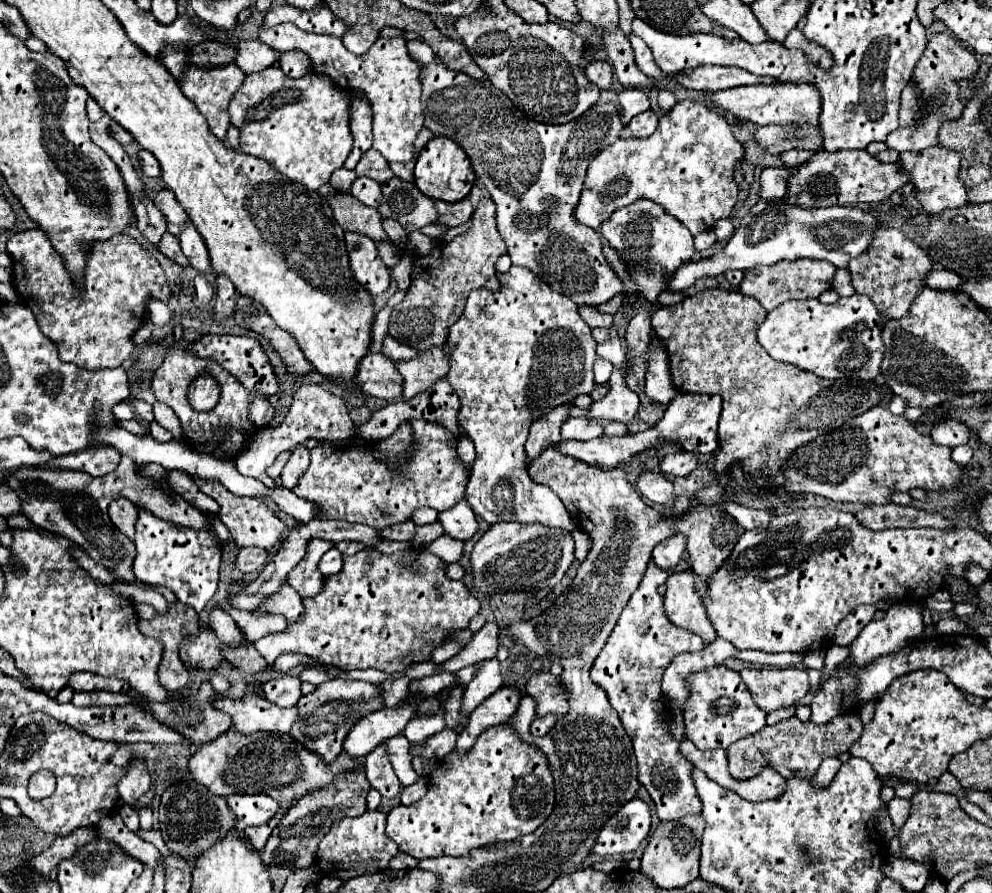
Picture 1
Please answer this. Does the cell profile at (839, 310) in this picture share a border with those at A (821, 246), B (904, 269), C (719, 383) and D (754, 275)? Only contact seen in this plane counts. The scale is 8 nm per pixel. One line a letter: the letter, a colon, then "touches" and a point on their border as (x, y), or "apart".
A: apart
B: touches (872, 302)
C: touches (801, 368)
D: touches (792, 299)

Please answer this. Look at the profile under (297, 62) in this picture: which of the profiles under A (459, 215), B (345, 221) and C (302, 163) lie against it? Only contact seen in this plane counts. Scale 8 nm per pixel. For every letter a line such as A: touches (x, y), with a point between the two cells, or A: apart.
A: apart
B: apart
C: touches (291, 76)

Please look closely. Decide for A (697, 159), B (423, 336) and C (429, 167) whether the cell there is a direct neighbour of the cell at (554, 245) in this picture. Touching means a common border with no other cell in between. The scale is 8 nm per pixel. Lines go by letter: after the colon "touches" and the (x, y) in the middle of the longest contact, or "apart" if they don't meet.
A: touches (581, 189)
B: touches (495, 223)
C: touches (464, 152)

